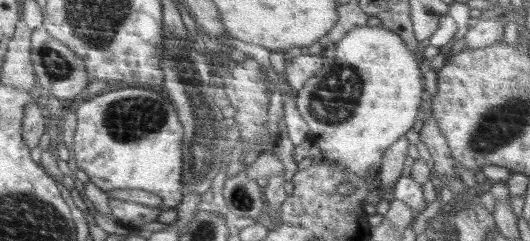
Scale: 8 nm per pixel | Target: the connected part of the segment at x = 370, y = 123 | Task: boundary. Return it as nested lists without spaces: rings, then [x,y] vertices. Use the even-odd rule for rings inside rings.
[[[383,25],[359,26],[345,33],[334,56],[323,58],[322,67],[295,92],[297,110],[309,127],[309,140],[321,150],[319,157],[372,178],[376,190],[383,153],[413,128],[421,100],[423,80],[415,54],[399,33]]]

